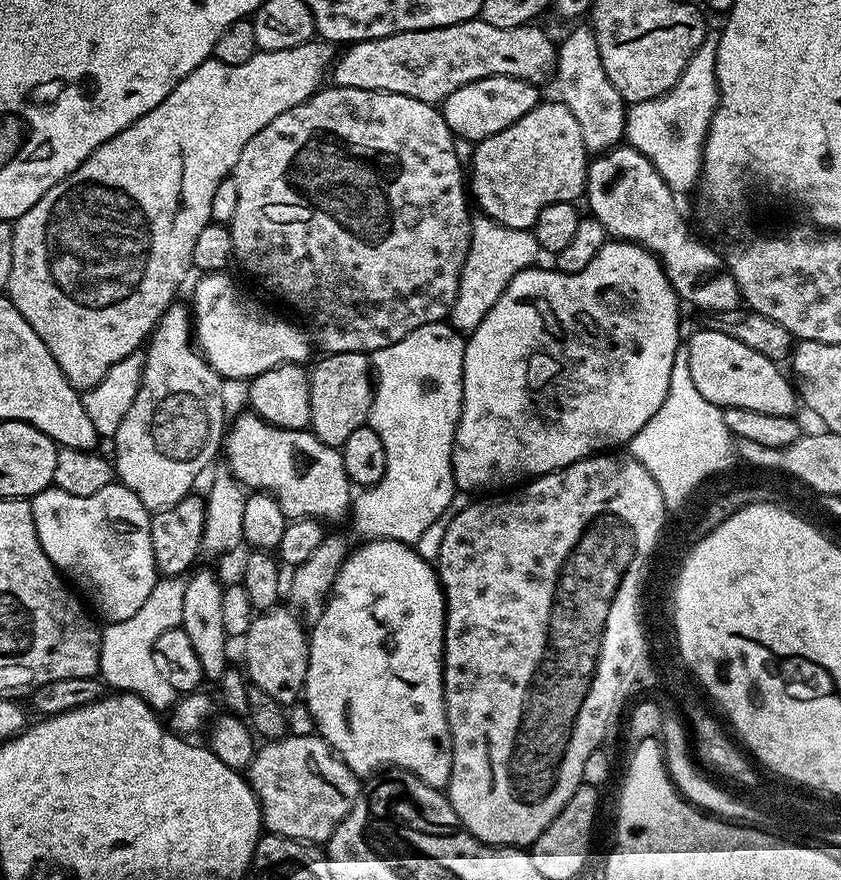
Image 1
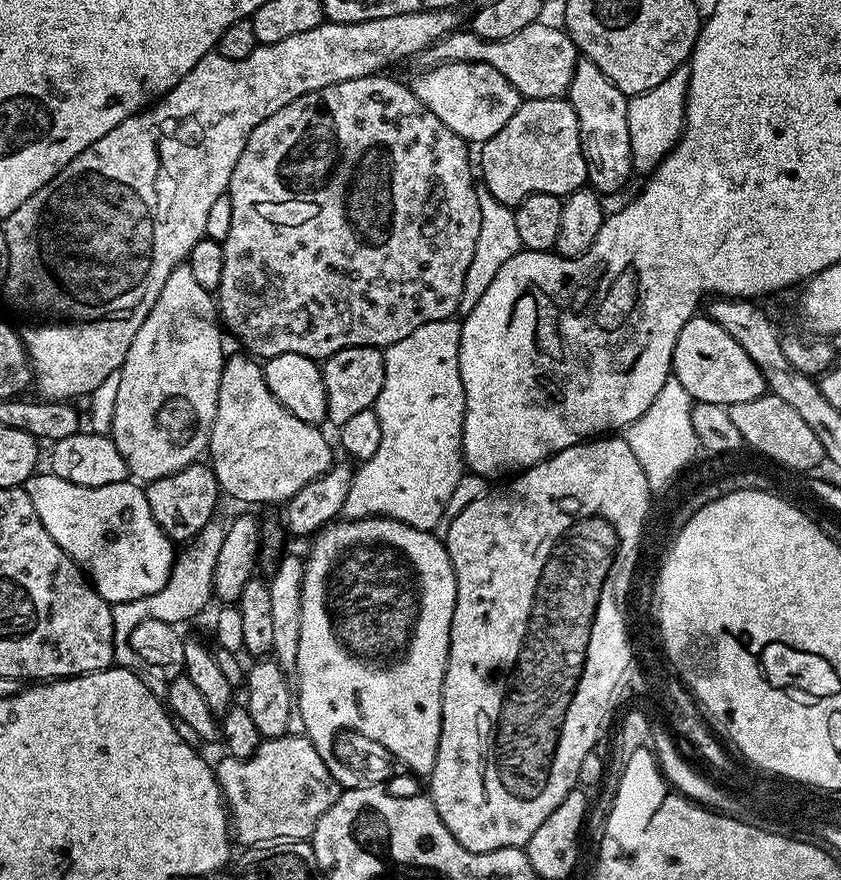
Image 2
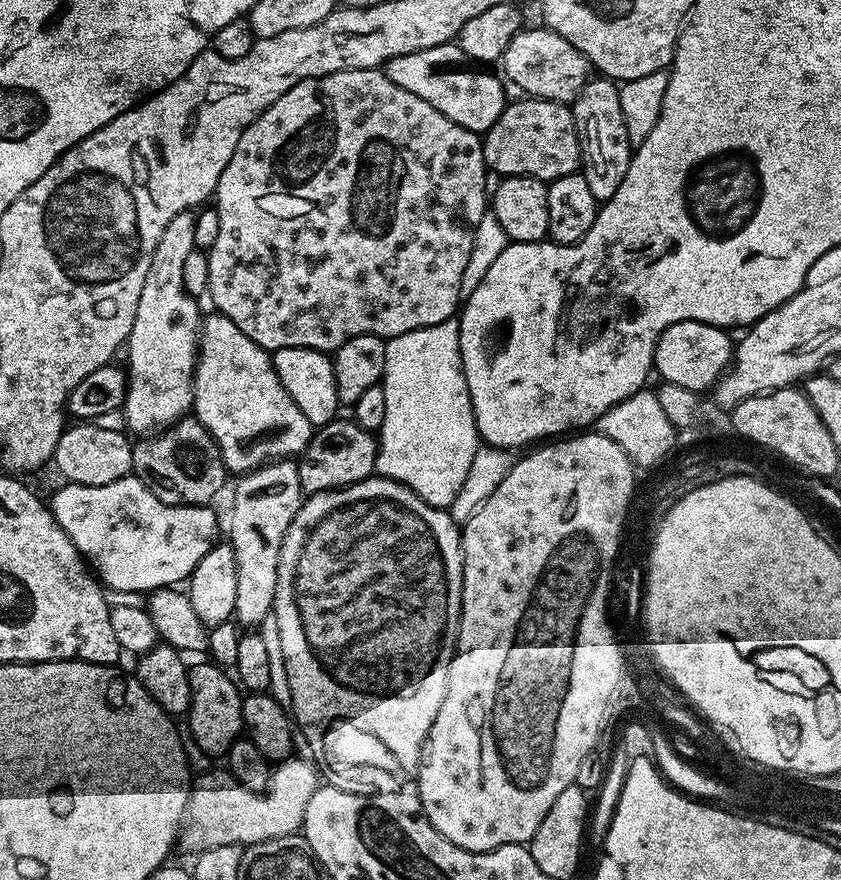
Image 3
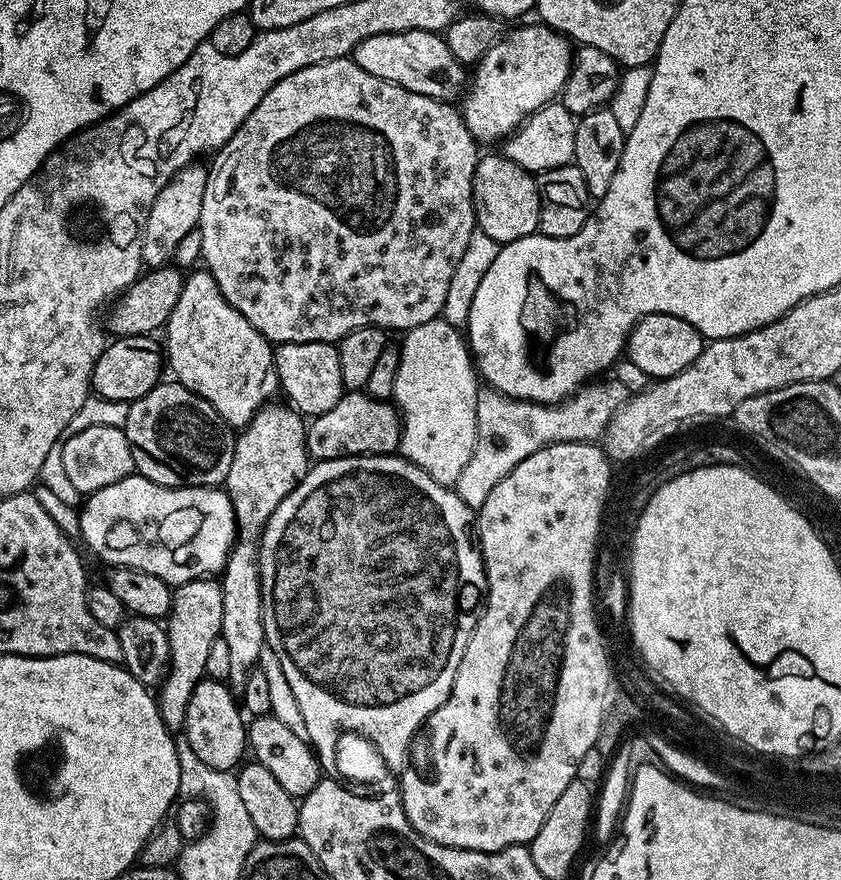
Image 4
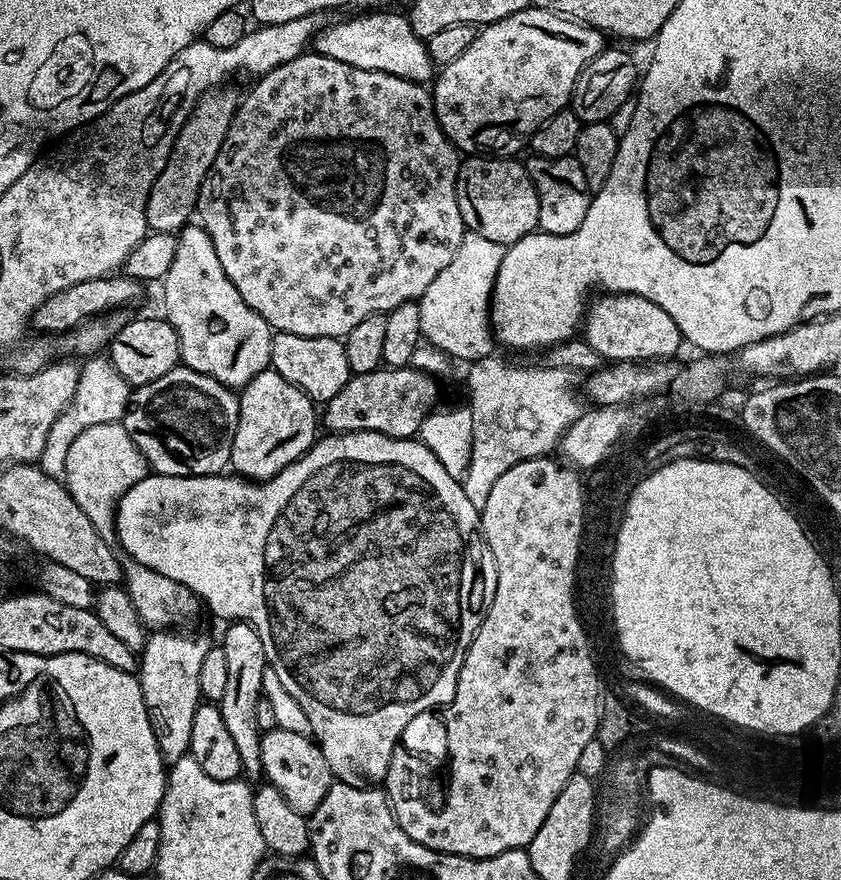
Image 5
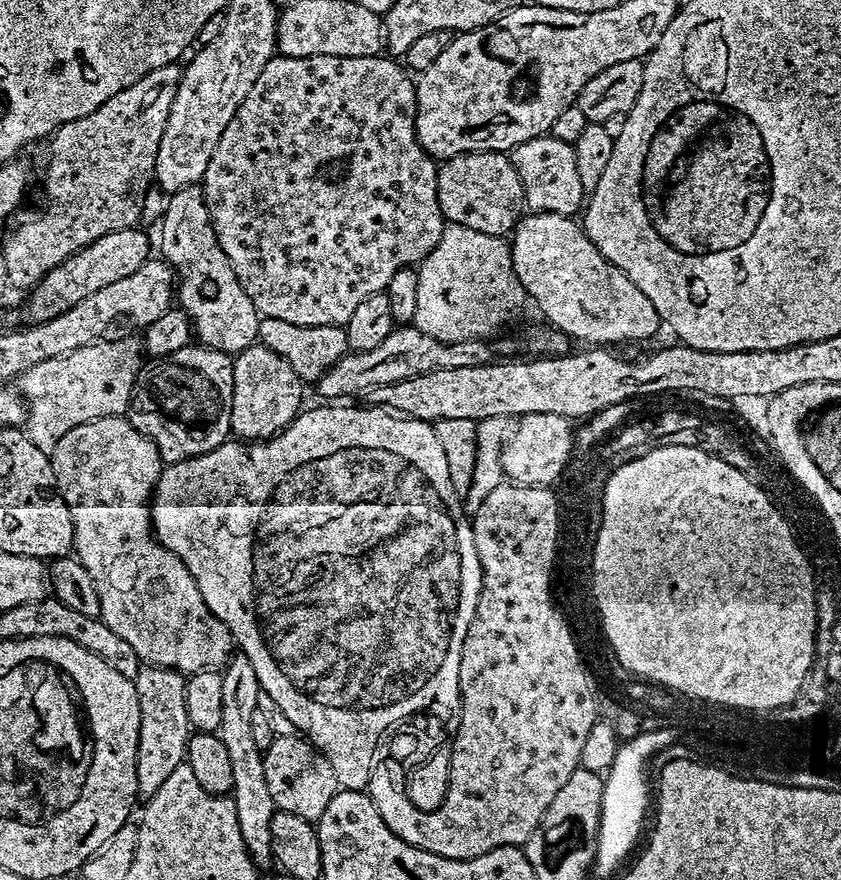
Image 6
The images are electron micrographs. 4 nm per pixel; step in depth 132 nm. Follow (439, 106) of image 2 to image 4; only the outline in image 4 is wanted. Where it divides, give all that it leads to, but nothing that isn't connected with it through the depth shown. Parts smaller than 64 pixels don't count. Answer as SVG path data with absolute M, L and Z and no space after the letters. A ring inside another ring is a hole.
M406 30L394 34L374 34L352 51L351 59L356 61L366 74L374 74L374 78L382 78L386 82L394 82L414 94L422 94L426 98L452 102L465 91L466 68L450 54L450 46L446 46L443 35L426 30Z

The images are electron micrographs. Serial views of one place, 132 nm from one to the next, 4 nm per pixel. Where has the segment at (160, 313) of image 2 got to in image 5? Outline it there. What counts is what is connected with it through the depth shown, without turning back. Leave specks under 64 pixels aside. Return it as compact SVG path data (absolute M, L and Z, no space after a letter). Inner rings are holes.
M228 86L200 97L192 117L182 126L162 174L158 174L148 195L146 218L151 231L179 233L180 229L193 219L200 197L200 187L214 166L214 158L218 158L218 150L226 138L226 130L230 130L230 122L237 107L238 96L235 96Z

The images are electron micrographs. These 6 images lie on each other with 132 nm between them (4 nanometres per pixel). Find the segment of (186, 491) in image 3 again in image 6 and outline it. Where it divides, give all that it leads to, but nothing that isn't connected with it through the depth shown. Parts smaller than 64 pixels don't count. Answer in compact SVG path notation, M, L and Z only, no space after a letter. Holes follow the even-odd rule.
M199 343L187 344L182 350L174 350L169 356L158 356L144 362L137 374L136 385L128 404L126 419L146 438L158 446L161 461L165 465L177 464L195 456L206 454L233 435L230 422L230 406L234 390L232 373L233 357L227 352L206 348Z

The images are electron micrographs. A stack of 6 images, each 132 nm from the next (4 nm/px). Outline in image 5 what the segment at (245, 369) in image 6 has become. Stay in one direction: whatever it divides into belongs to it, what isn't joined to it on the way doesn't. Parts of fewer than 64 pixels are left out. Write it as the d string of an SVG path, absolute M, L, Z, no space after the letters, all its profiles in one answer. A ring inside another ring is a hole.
M270 366L262 370L246 387L239 389L240 417L234 430L230 468L246 480L263 482L276 476L290 462L302 458L318 439L317 405L294 382L286 382Z

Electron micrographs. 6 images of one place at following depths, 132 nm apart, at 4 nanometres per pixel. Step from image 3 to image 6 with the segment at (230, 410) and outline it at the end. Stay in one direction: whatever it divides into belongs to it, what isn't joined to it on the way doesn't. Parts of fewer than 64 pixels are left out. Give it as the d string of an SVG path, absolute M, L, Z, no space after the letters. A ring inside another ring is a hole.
M191 184L171 193L169 205L158 221L159 255L172 265L178 281L178 304L192 320L194 336L203 347L235 354L257 343L261 315L242 290L230 258L222 250L206 206L204 189Z

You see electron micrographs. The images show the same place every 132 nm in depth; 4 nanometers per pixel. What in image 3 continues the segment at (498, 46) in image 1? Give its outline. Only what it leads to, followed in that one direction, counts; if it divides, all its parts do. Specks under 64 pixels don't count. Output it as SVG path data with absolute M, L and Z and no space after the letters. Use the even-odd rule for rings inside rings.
M525 26L518 34L514 34L514 38L510 38L510 46L506 46L502 61L503 75L506 80L508 75L507 83L517 84L525 97L553 100L571 106L578 94L582 94L594 69L582 53L574 50L574 46L562 38L562 34L546 26L539 27Z

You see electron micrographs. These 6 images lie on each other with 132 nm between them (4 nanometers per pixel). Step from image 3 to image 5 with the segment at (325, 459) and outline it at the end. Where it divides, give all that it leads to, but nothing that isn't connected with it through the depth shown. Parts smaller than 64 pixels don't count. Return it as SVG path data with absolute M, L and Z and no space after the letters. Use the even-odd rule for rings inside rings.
M381 366L375 368L370 374L353 374L346 382L346 386L342 386L342 390L338 390L338 394L334 394L334 398L330 398L323 405L323 427L325 424L328 427L325 429L332 434L338 432L377 432L378 434L386 434L390 438L411 440L419 433L425 418L431 416L437 407L436 399L440 396L440 388L436 385L436 380L435 375L411 366L406 368Z

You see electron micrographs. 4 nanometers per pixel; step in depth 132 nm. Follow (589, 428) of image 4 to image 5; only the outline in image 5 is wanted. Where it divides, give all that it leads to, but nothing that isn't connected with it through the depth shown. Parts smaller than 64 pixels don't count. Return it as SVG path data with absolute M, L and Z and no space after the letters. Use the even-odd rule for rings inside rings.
M493 354L478 358L467 365L468 396L472 399L472 453L470 466L462 481L466 498L483 510L494 482L523 460L534 460L549 455L561 438L578 422L582 411L577 373L570 369L519 368L507 364Z

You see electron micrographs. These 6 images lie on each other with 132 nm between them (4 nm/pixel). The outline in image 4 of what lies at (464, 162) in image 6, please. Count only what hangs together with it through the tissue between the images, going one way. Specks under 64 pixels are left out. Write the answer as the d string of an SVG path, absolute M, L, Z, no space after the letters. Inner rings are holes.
M502 154L496 156L481 155L474 170L472 183L472 201L476 207L476 226L479 231L490 234L501 246L514 242L518 238L533 235L540 227L540 191L536 185L537 177L522 166L510 162Z

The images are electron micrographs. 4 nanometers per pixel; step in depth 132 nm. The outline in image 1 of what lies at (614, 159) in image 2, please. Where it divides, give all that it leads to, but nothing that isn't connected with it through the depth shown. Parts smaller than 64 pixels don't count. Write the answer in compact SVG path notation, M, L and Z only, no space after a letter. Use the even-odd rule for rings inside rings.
M591 27L576 28L556 49L556 75L554 85L560 91L559 99L574 114L578 130L582 130L584 149L590 154L603 154L617 147L625 139L626 102L618 90L606 78L606 66L602 66L602 54L598 54L598 42Z

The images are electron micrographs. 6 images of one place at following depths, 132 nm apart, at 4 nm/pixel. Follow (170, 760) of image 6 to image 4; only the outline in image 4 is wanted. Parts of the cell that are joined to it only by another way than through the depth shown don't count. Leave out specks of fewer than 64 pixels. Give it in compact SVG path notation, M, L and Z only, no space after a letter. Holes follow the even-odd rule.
M212 578L191 580L175 585L172 589L172 609L166 617L168 641L170 642L170 662L163 684L158 688L160 717L169 732L176 734L183 729L186 718L186 706L190 706L190 694L194 686L205 679L206 657L210 654L210 645L220 639L222 630L222 590Z

